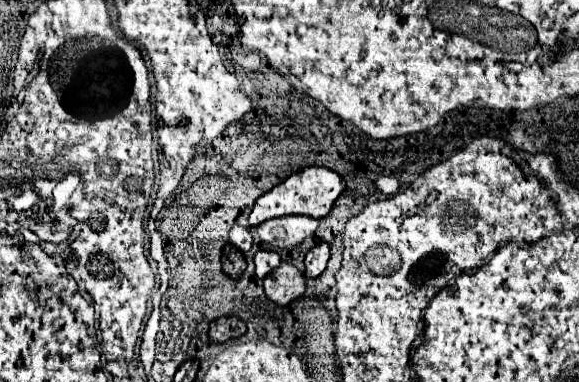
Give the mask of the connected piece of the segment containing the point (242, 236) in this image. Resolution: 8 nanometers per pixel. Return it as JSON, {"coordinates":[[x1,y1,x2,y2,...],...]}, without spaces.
{"coordinates":[[241,225,231,227,229,239,231,239,231,243,233,243,239,251,243,251,243,253,247,253,247,251,251,249,251,245,253,245,253,239,251,239,249,229,247,229,247,227,241,227]]}

